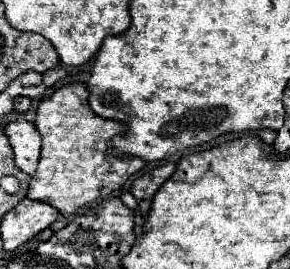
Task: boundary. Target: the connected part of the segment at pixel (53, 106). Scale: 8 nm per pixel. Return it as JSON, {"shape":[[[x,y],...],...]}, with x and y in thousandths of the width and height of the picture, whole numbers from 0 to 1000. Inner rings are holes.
{"shape":[[[286,305],[210,320],[183,357],[141,372],[121,468],[141,491],[148,543],[93,729],[107,743],[183,758],[217,803],[238,803],[279,766],[410,706],[452,647],[500,617],[500,595],[472,580],[397,580],[369,558],[390,506],[417,506],[438,483],[438,461],[334,431],[307,394],[307,335]]]}

